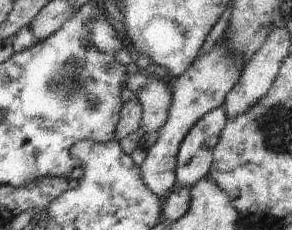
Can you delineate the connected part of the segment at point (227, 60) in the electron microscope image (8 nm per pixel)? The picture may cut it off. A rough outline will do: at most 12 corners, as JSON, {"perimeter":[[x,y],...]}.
{"perimeter":[[224,39],[172,81],[140,168],[164,199],[188,131],[221,107],[244,61]]}

